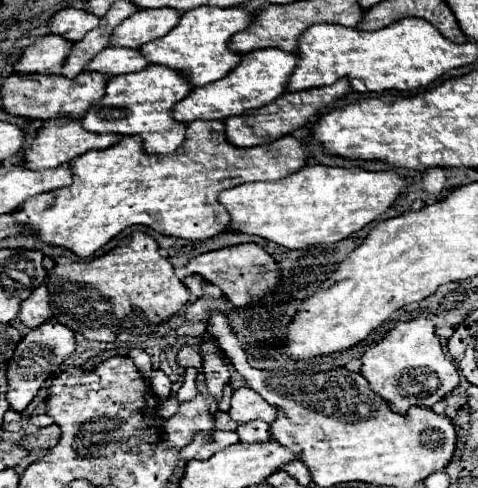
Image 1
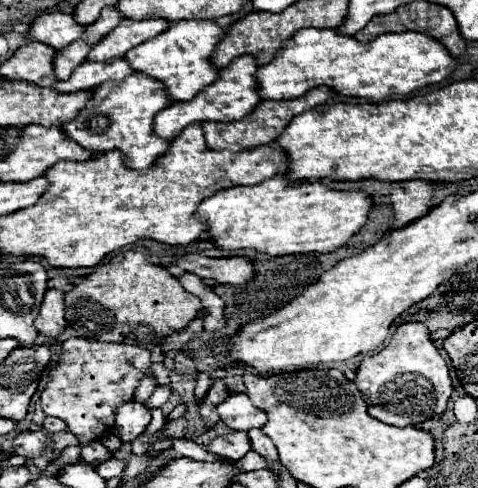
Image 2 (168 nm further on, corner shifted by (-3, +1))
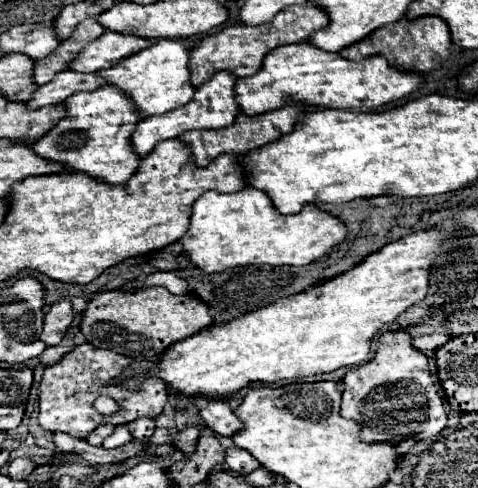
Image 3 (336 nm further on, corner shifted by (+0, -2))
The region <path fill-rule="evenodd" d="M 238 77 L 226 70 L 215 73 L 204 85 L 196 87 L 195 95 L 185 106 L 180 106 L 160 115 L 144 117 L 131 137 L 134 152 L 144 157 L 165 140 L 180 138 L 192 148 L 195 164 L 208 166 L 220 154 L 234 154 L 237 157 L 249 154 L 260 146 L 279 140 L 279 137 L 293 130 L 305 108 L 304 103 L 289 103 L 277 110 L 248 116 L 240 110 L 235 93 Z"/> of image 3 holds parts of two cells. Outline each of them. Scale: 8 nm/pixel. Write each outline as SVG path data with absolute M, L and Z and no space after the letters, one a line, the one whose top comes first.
M226 70L215 73L204 85L196 87L195 95L185 106L180 106L160 115L144 117L131 137L134 152L144 157L165 140L178 138L192 130L220 129L230 126L237 119L240 110L235 93L238 77Z
M289 103L277 110L270 110L264 114L256 114L248 116L241 111L237 115L237 119L233 124L220 129L204 129L187 131L179 136L180 140L189 144L192 148L195 164L200 167L208 166L220 154L234 154L237 157L249 154L252 150L260 148L260 146L279 140L279 137L288 134L293 130L294 124L300 119L300 115L305 108L304 103Z

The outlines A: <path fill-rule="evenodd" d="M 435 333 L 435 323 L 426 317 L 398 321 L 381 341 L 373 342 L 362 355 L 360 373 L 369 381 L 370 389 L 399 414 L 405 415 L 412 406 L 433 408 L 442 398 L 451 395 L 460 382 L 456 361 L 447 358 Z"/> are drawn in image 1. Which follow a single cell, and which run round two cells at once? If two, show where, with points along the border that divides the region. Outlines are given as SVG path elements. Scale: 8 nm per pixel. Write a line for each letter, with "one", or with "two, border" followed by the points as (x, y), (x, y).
A: one

